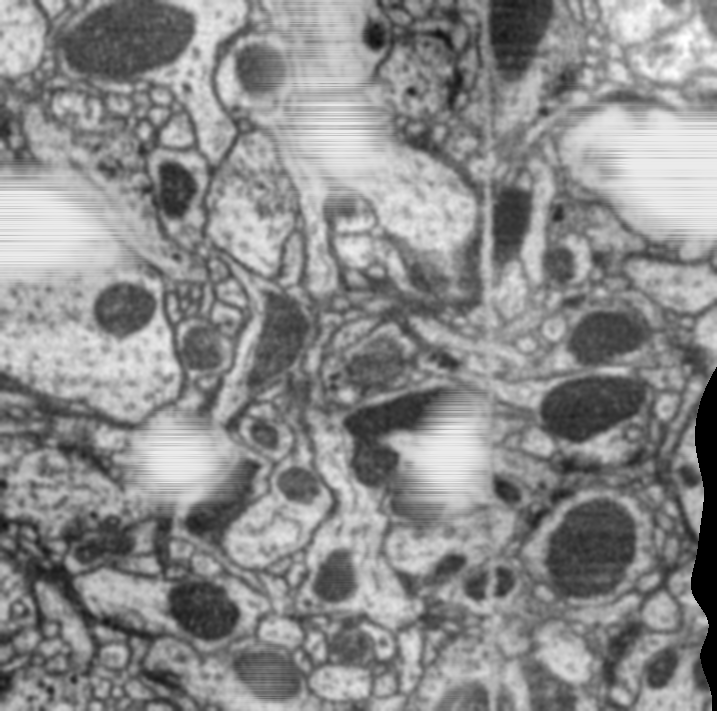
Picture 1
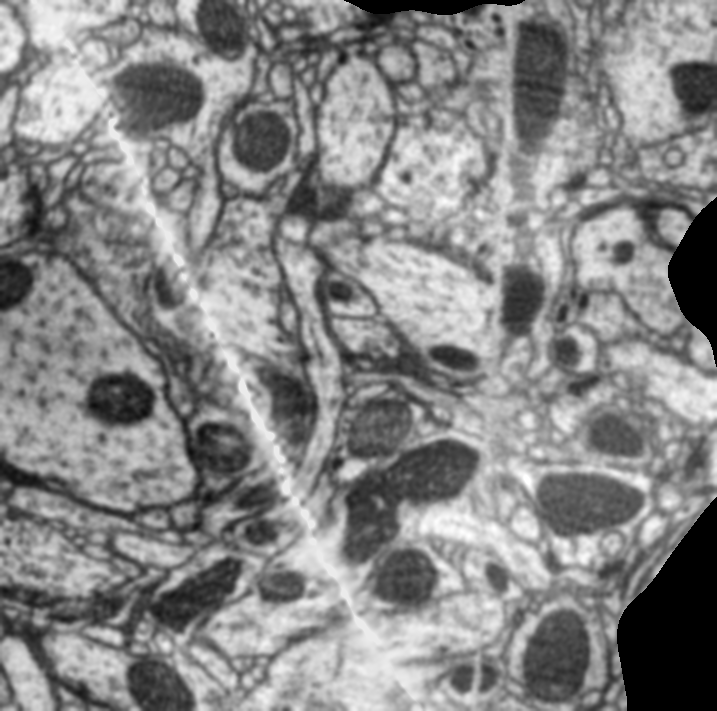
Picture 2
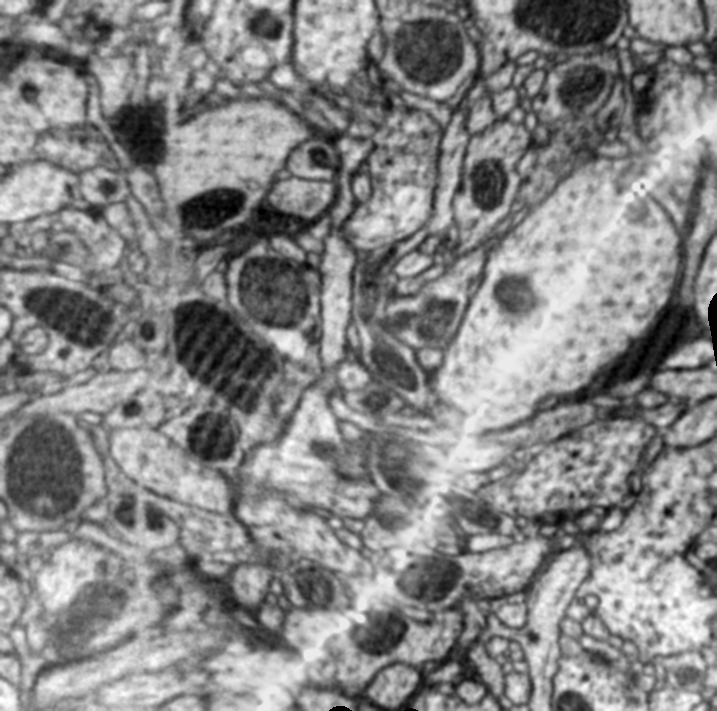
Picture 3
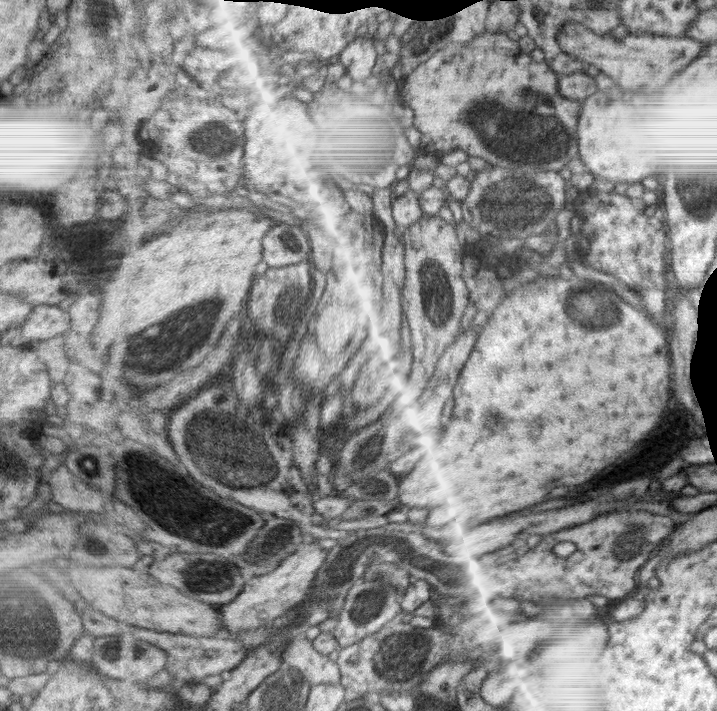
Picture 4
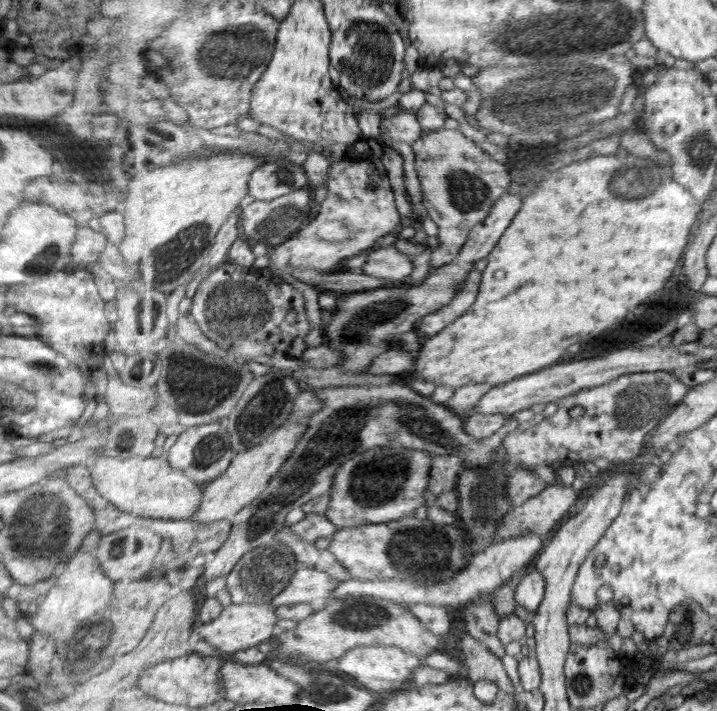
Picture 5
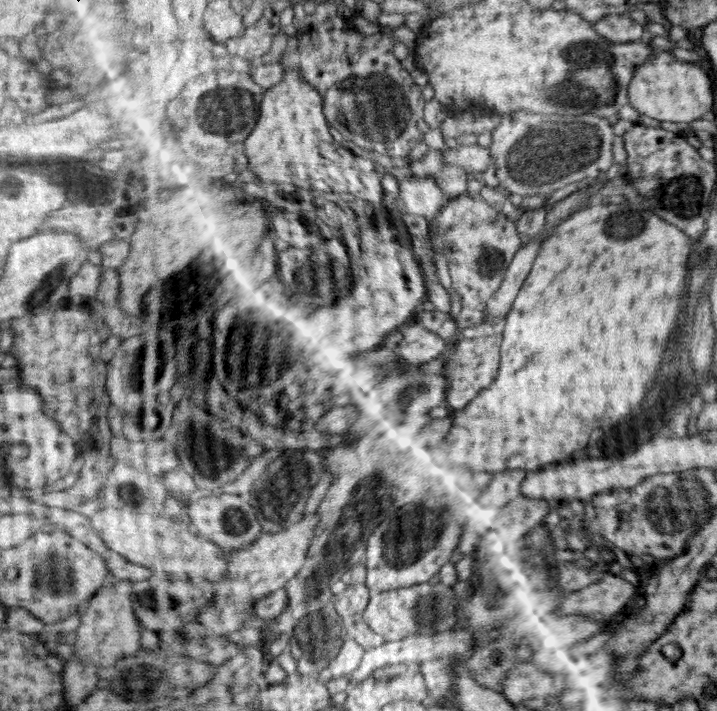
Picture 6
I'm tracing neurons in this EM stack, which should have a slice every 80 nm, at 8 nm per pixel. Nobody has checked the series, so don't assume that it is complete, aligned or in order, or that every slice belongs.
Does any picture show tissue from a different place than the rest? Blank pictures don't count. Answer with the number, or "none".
none

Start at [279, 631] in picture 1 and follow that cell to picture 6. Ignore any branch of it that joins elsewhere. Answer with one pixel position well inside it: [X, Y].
[348, 658]

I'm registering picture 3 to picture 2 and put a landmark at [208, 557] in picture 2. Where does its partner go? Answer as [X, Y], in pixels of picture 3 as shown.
[408, 443]

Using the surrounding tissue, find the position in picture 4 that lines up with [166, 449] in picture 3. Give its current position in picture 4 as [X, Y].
[153, 590]

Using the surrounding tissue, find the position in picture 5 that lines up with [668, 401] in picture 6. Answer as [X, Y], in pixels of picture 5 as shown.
[651, 316]

